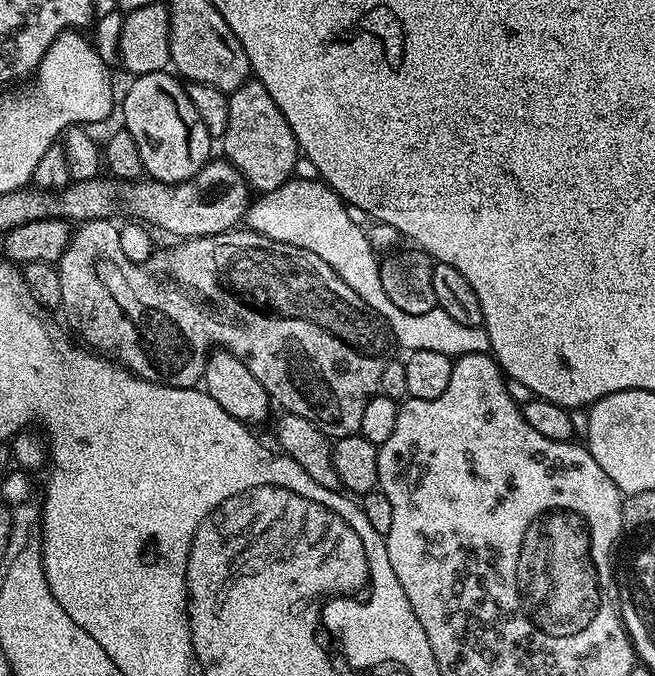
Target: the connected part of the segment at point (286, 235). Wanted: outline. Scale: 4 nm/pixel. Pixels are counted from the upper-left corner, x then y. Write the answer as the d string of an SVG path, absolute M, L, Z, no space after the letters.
M293 178L278 186L278 190L257 195L249 203L246 224L251 231L266 238L274 238L278 242L318 254L318 258L322 258L322 262L326 262L326 266L330 266L334 274L338 274L338 278L342 278L342 282L346 282L346 286L350 286L350 290L362 298L362 302L369 304L380 315L395 343L397 340L404 350L435 350L438 354L453 358L488 352L490 338L482 326L462 326L462 322L450 318L446 310L438 307L417 316L406 314L406 310L398 310L398 306L386 298L386 290L382 290L380 260L368 241L367 231L352 221L351 214L340 195L323 180L302 181Z

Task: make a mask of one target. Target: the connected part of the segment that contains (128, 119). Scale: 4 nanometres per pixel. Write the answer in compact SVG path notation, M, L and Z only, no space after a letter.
M168 70L142 74L131 82L133 84L122 92L122 128L138 142L145 173L163 184L181 184L194 178L213 155L214 138L206 130L202 118L198 118L198 110L194 110L194 102L190 102L187 87Z

